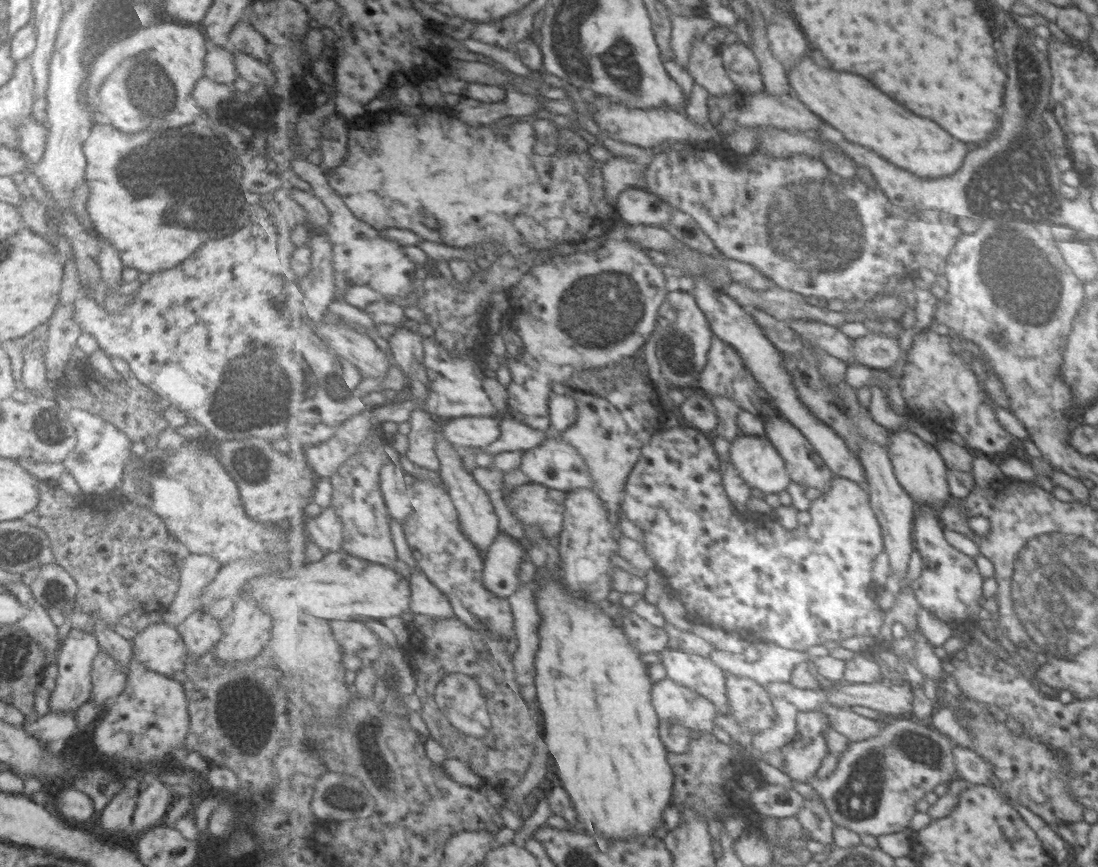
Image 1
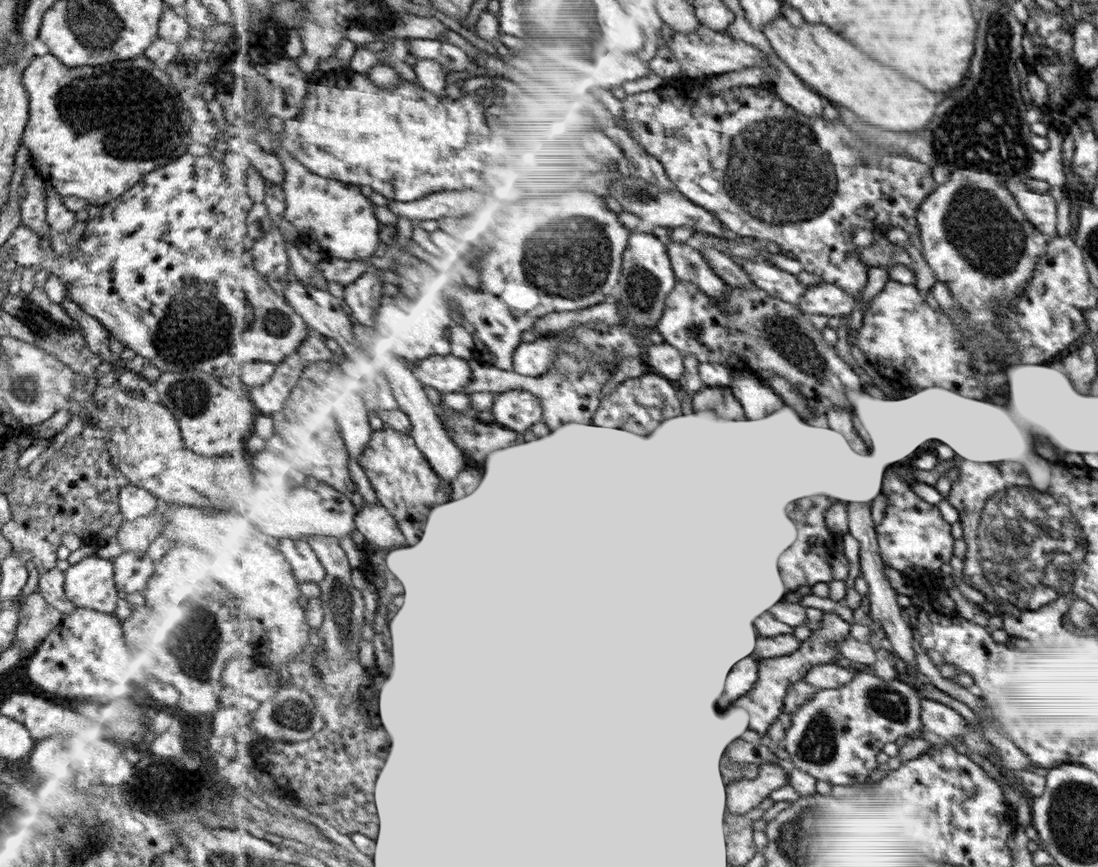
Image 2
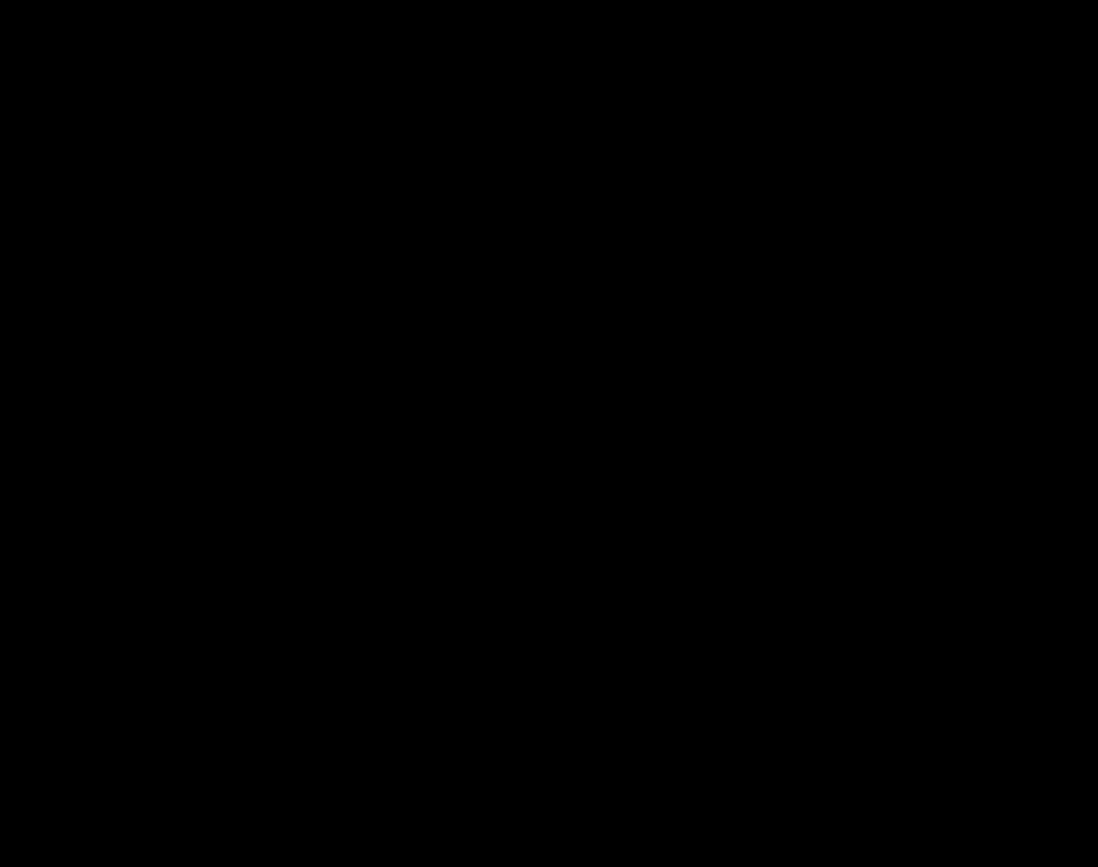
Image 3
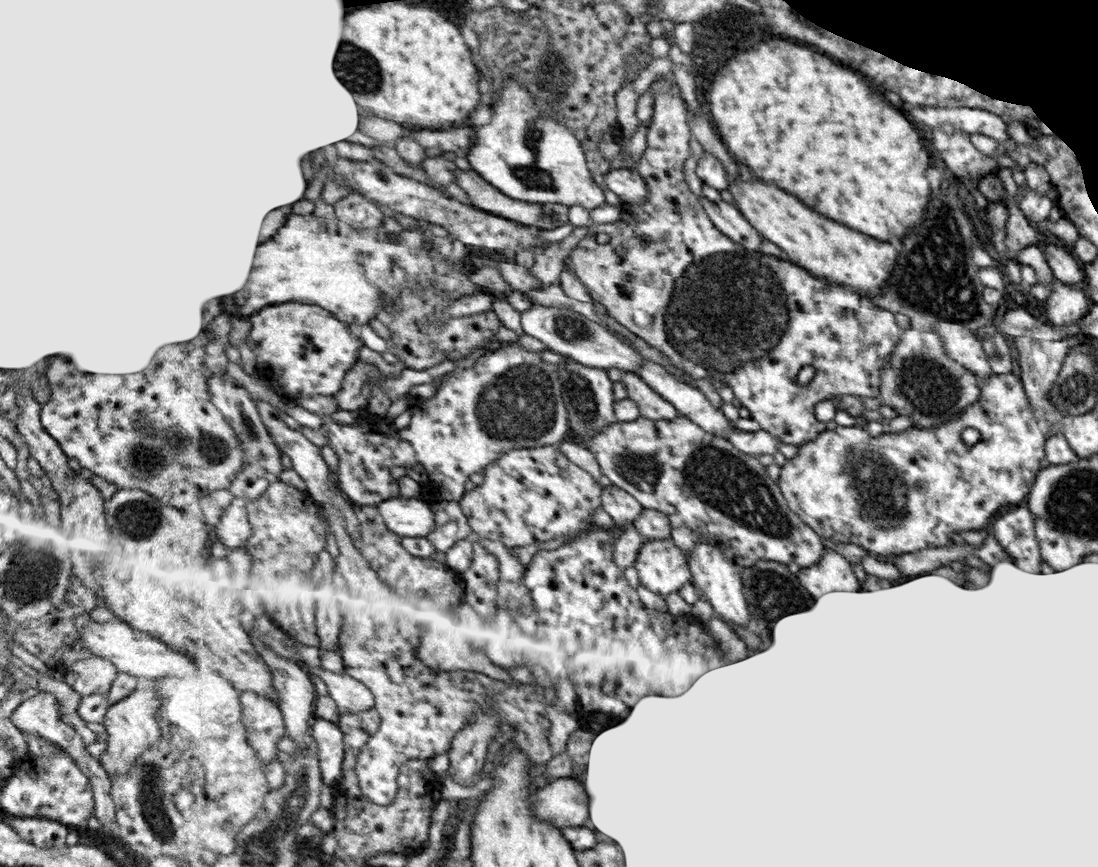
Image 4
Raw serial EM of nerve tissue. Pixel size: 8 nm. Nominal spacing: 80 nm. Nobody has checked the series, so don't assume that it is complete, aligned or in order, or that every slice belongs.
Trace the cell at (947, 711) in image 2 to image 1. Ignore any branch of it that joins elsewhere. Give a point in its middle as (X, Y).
(970, 767)

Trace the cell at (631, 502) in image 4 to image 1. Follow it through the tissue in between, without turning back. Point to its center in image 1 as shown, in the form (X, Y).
(698, 410)

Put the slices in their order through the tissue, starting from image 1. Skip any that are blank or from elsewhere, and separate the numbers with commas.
1, 2, 4

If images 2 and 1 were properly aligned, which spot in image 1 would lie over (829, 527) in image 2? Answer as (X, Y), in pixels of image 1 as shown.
(868, 579)

